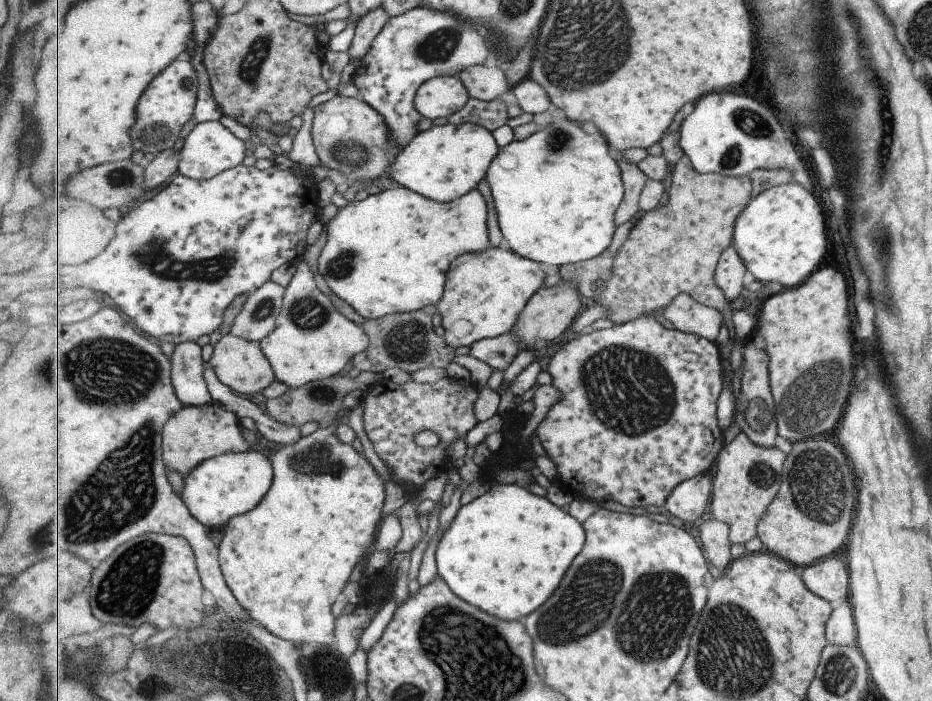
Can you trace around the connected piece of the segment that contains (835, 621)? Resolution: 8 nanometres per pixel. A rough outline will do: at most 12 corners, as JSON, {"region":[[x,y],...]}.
{"region":[[850,604],[836,607],[826,624],[831,645],[856,642]]}

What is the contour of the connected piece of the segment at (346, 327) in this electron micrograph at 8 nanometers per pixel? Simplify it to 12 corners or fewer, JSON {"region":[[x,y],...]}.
{"region":[[300,262],[262,344],[297,389],[370,348]]}

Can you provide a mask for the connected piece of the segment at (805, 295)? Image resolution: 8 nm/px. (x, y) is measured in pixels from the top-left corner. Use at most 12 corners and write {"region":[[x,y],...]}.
{"region":[[852,278],[768,296],[736,423],[831,438],[856,390]]}

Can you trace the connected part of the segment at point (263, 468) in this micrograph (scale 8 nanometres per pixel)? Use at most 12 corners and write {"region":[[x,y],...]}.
{"region":[[226,453],[186,478],[182,498],[208,529],[258,508],[273,460]]}

